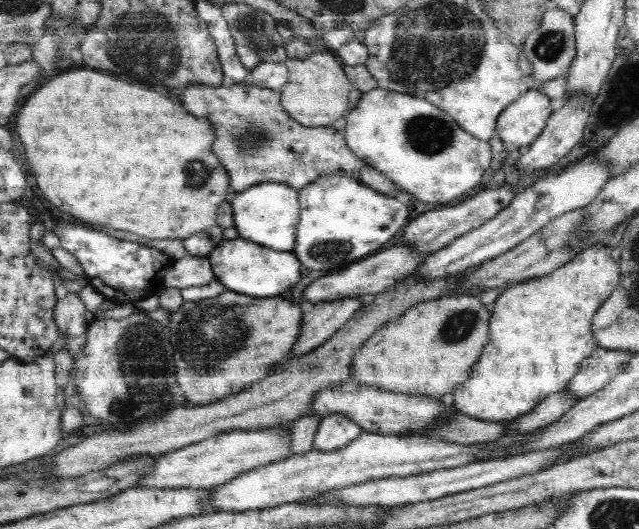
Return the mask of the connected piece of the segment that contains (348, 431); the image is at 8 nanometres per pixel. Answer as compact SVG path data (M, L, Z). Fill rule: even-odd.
M333 412L326 415L317 430L314 450L333 451L344 448L352 440L357 440L364 433L355 420L346 417L346 413Z

